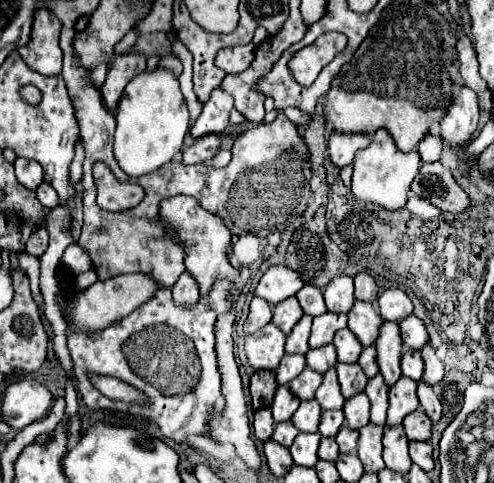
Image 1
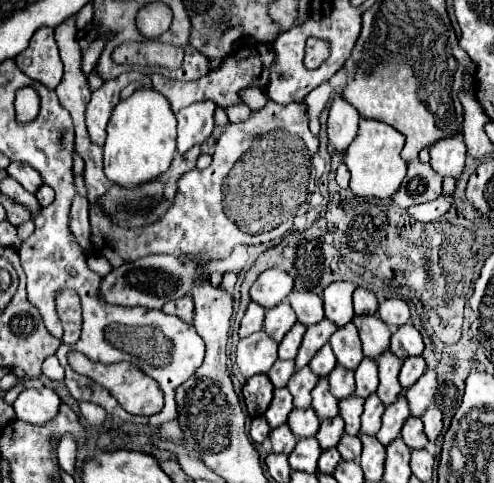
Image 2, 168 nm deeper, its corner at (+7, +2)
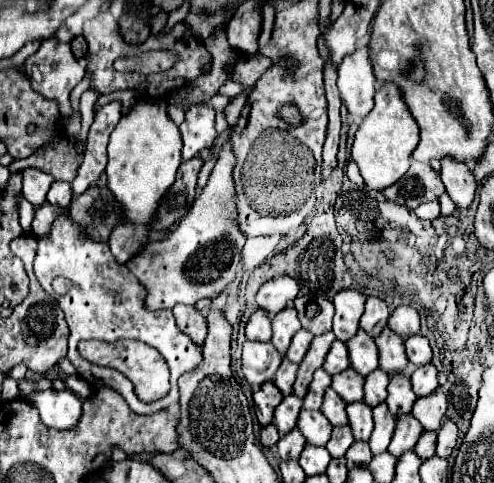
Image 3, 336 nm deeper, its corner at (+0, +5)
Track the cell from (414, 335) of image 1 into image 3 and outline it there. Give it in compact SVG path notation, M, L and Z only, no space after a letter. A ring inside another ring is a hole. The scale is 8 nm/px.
M413 335L413 337L405 339L405 349L407 349L407 357L413 365L423 367L423 365L431 363L431 347L423 335Z

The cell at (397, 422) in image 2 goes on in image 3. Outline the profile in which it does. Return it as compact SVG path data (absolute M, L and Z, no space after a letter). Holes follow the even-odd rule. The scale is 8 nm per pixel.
M405 415L403 419L399 417L391 445L389 445L389 453L395 457L401 457L405 451L411 451L419 441L421 433L423 433L423 427L413 415Z

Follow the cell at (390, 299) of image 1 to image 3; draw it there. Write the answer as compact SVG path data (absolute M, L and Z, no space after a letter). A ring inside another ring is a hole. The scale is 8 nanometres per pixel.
M407 305L397 307L389 317L389 329L403 339L419 333L419 313Z

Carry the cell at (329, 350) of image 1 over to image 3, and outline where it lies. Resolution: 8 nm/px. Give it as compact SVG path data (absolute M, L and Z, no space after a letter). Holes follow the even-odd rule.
M333 341L331 345L331 351L327 353L325 357L325 363L323 363L323 369L329 373L329 375L335 375L335 373L341 373L349 367L349 353L347 353L347 345L343 341Z

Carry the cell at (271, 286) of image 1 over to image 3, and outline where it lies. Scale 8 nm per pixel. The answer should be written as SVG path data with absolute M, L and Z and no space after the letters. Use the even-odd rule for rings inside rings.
M287 275L275 277L259 289L257 305L259 309L267 311L267 315L277 315L297 297L297 293L299 293L299 285L295 279L289 279Z

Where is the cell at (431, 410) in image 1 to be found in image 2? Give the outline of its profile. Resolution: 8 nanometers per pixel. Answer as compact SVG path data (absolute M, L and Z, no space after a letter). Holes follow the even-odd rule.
M432 404L424 414L422 414L422 422L424 422L424 432L428 436L430 442L434 442L438 438L438 434L442 432L442 414L440 410Z

